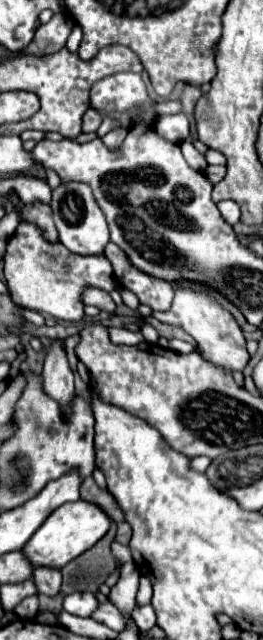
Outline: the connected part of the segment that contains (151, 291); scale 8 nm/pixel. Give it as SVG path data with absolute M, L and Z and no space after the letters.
M110 242L106 246L106 258L110 260L110 264L114 268L114 276L116 276L118 284L122 288L132 290L138 296L140 304L146 304L152 310L170 308L170 302L174 298L174 288L170 282L154 278L154 276L144 274L138 268L134 268L132 262L126 258L126 254L114 242Z

